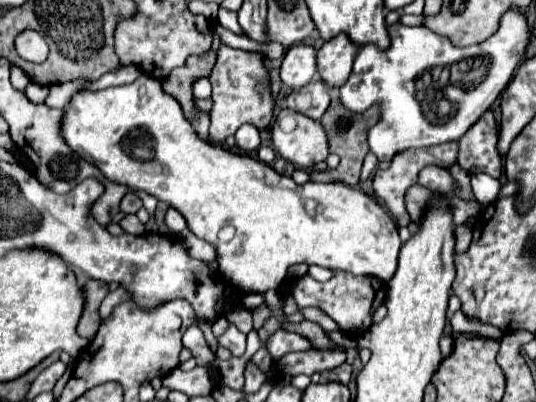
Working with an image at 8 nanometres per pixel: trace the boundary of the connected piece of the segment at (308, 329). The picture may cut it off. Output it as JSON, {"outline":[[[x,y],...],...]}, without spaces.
{"outline":[[[313,321],[285,323],[283,327],[285,327],[285,331],[295,331],[295,333],[299,333],[299,335],[307,337],[307,339],[313,343],[313,347],[317,347],[317,349],[339,349],[339,347],[335,347],[335,343],[331,343],[331,341],[325,337],[321,325],[317,325],[317,323],[313,323]]]}

